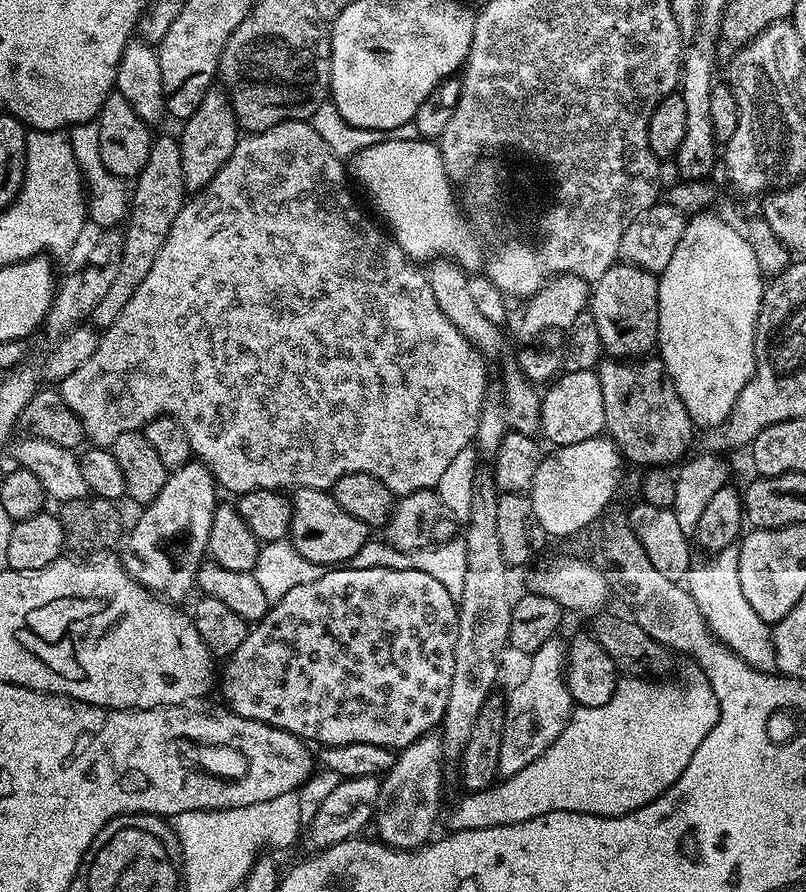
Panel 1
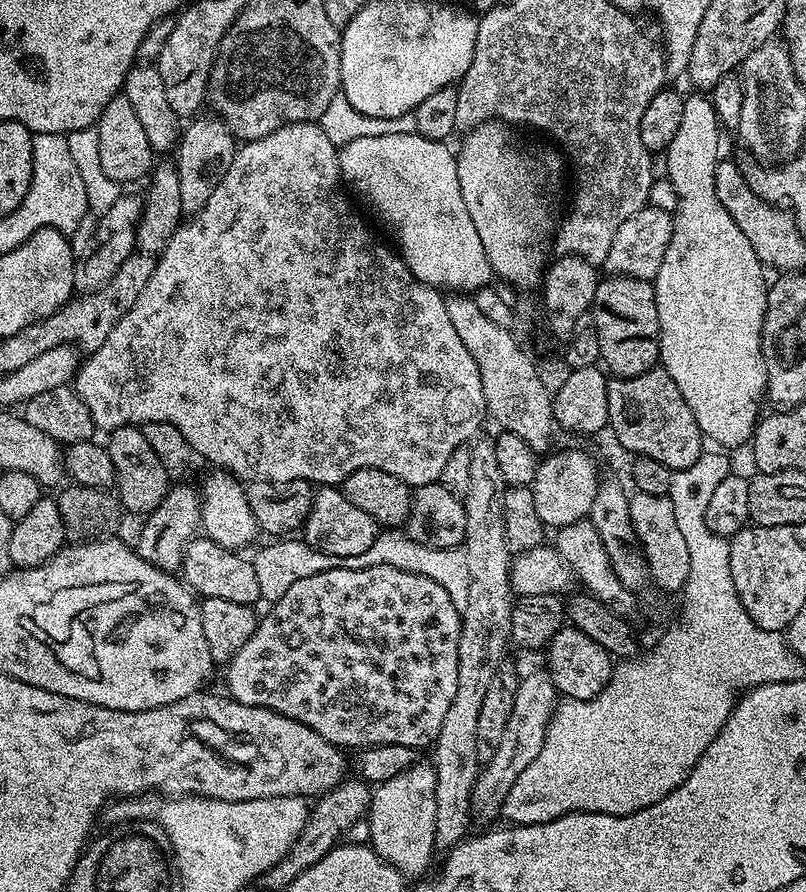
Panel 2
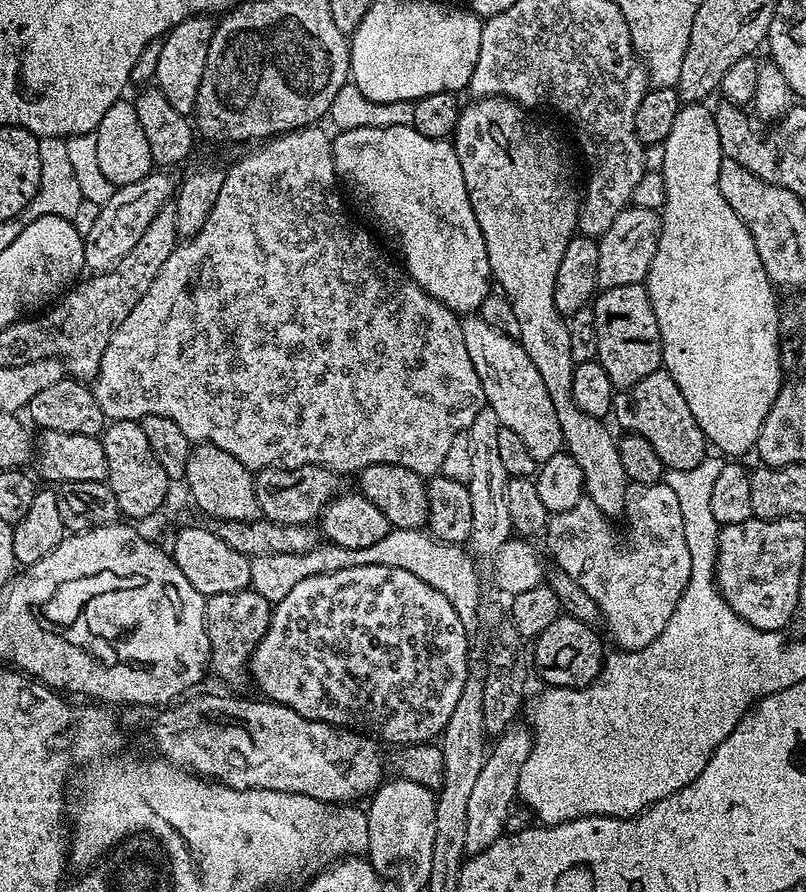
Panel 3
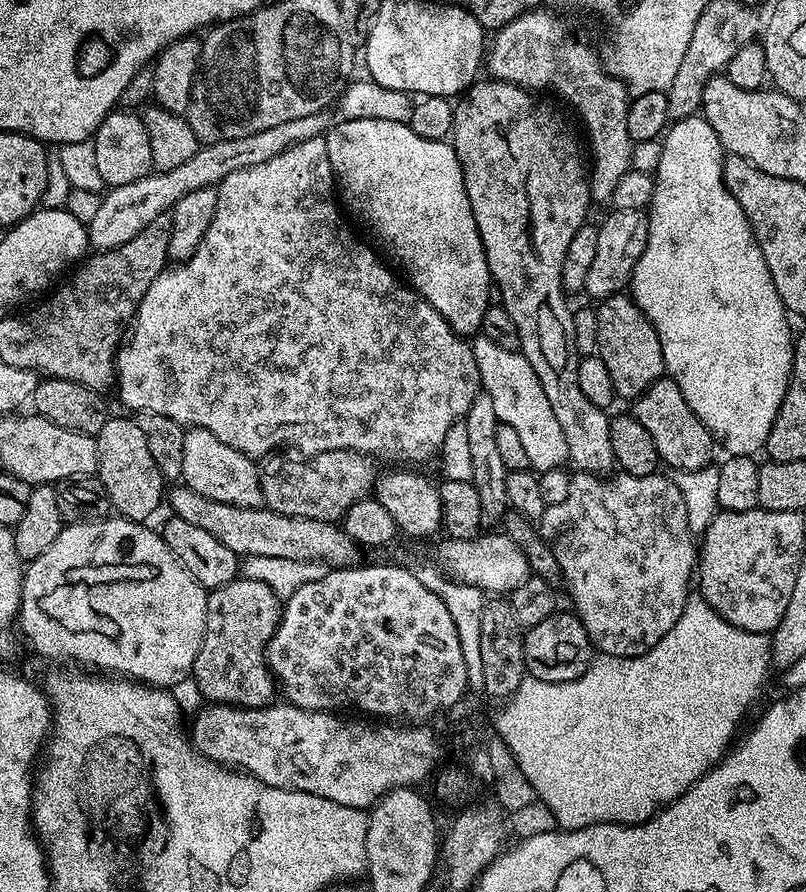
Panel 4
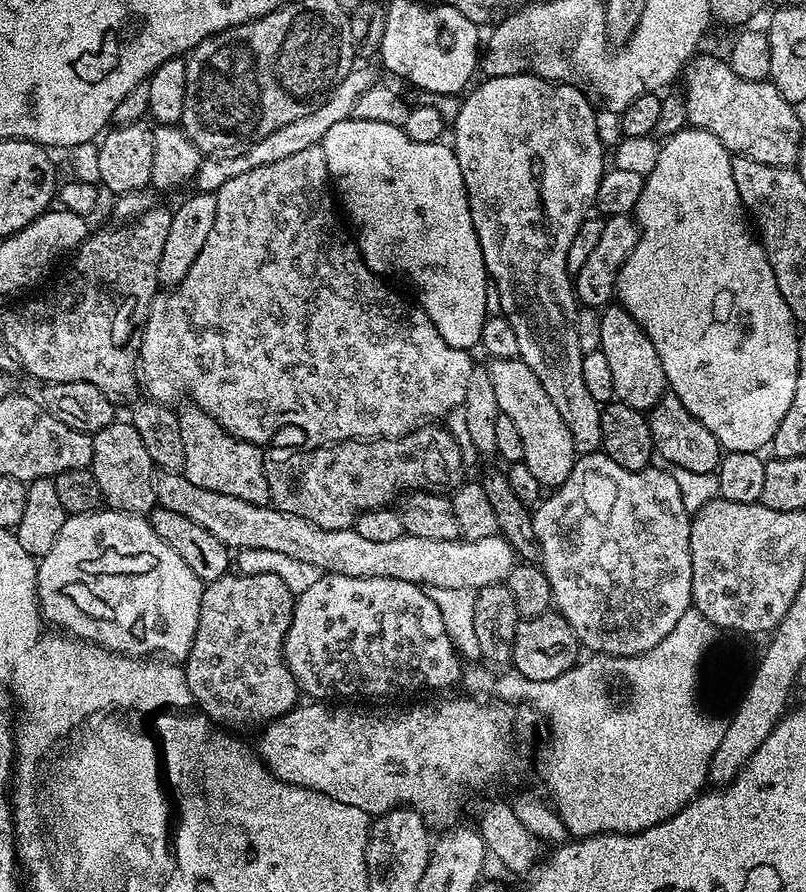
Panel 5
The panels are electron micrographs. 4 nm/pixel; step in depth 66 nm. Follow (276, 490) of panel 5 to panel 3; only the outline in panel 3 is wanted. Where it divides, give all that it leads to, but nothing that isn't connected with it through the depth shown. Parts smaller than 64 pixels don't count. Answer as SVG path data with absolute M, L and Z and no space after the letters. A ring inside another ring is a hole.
M307 464L301 468L261 468L255 473L256 497L260 507L260 515L263 519L272 520L275 524L306 524L311 525L319 517L324 508L337 496L341 495L341 477L328 468L317 464Z

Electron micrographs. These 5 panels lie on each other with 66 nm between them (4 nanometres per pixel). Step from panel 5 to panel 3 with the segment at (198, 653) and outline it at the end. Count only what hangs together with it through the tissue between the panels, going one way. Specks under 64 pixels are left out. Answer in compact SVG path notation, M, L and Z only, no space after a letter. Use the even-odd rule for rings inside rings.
M245 590L234 594L214 594L207 597L204 606L204 621L210 638L210 668L220 680L229 684L229 689L240 690L250 680L250 661L258 642L270 626L273 605L262 594Z

